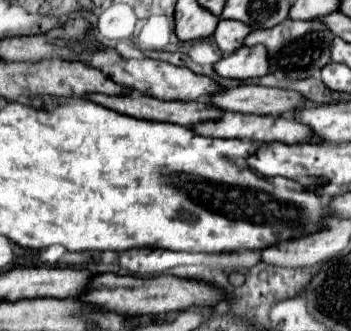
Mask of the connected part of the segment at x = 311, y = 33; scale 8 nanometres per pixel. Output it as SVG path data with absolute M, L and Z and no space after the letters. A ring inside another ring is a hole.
M285 20L269 30L261 30L261 28L251 30L243 40L243 46L263 44L269 54L271 72L283 72L289 78L309 78L315 76L331 60L331 52L329 52L331 42L333 42L333 34L315 20L309 22Z

